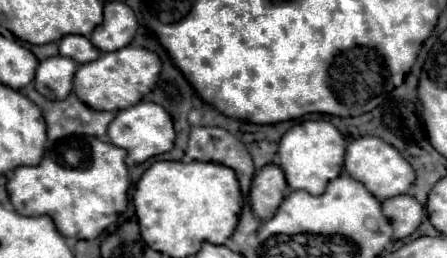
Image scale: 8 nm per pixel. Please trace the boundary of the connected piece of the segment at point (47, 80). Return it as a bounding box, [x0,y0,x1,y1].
[34,56,76,98]

